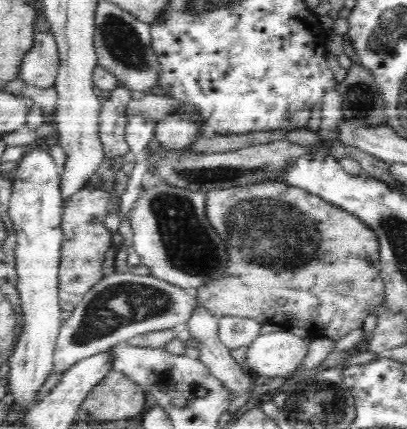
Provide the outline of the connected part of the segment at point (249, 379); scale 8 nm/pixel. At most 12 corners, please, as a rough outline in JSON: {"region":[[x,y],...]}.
{"region":[[195,307],[185,323],[197,357],[232,390],[228,411],[252,396],[251,373],[220,341],[219,318]]}

